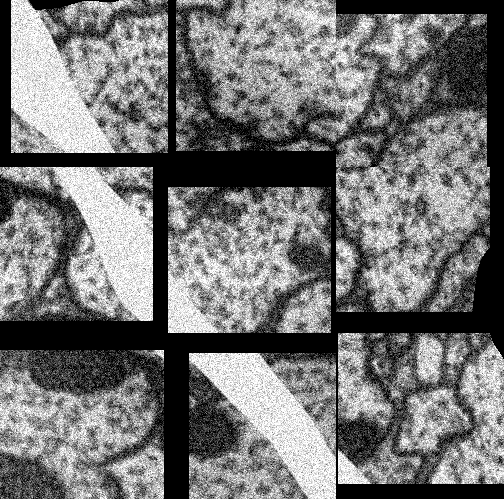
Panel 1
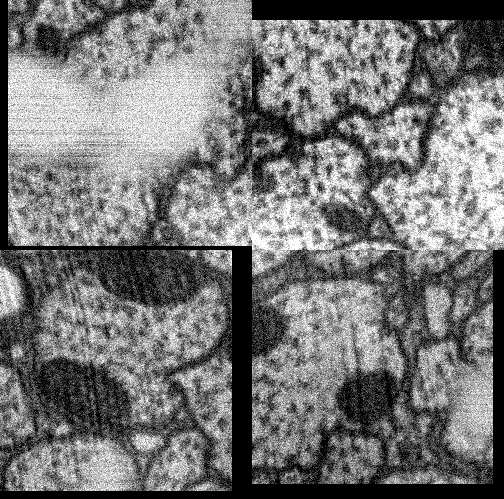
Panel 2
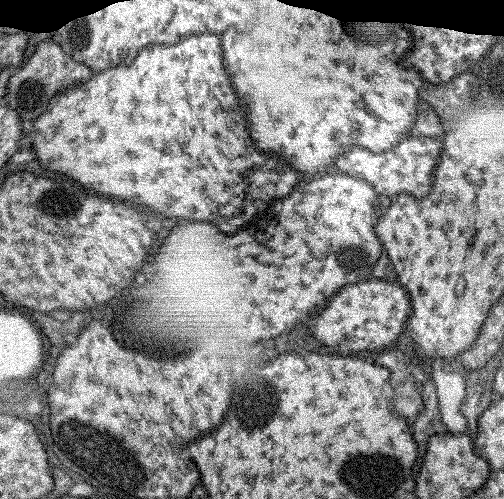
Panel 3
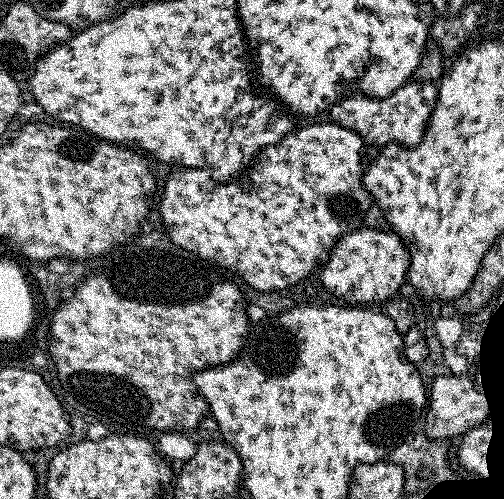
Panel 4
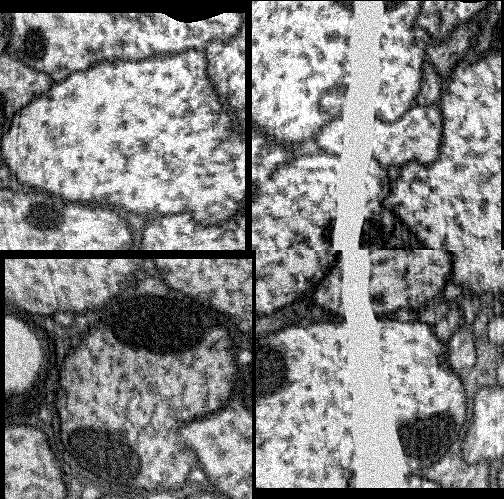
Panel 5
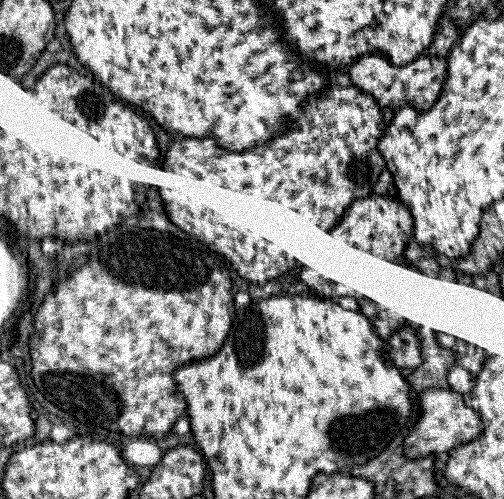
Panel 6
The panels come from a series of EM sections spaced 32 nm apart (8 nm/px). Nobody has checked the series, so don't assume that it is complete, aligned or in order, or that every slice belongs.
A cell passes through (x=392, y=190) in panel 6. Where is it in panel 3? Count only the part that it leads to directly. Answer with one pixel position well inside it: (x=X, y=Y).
(x=383, y=270)

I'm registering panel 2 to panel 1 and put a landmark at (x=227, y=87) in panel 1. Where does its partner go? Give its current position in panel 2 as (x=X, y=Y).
(x=274, y=76)

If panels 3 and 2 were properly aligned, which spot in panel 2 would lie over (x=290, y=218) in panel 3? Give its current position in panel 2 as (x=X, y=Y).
(x=282, y=181)

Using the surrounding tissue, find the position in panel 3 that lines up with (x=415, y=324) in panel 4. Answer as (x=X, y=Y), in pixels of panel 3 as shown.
(x=413, y=375)

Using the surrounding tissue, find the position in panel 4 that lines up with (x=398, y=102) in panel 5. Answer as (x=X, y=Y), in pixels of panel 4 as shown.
(x=394, y=76)

